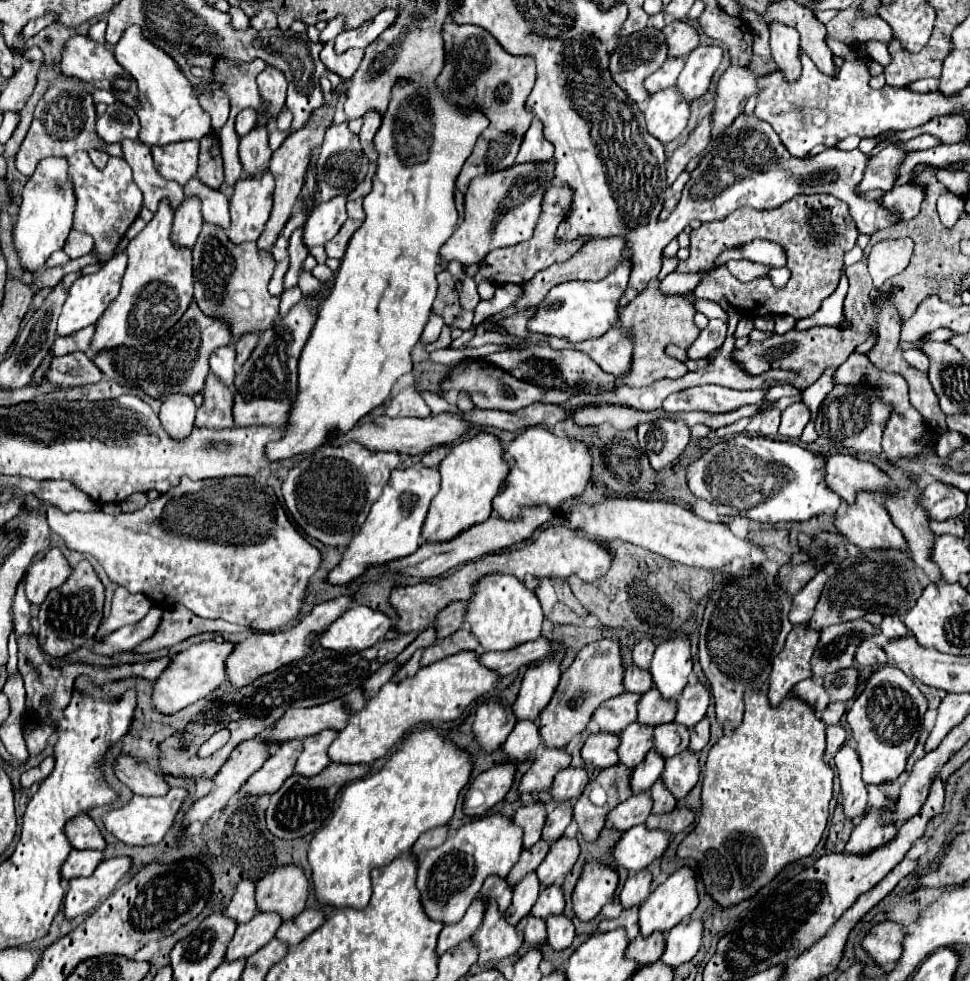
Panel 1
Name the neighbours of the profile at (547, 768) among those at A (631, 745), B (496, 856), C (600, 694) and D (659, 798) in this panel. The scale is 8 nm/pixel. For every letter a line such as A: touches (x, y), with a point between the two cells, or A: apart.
A: apart
B: apart
C: touches (554, 748)
D: apart

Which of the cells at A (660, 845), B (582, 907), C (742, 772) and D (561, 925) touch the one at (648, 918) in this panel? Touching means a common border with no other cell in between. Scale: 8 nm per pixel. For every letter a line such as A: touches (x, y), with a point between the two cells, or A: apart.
A: apart
B: apart
C: touches (693, 868)
D: apart

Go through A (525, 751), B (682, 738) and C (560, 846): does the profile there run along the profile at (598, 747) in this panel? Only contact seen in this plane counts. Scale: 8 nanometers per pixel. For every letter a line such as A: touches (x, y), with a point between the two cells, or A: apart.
A: apart
B: apart
C: apart

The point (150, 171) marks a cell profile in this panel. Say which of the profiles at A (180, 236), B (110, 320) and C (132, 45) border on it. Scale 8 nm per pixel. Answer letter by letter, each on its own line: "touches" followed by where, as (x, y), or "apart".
A: touches (179, 204)
B: touches (168, 203)
C: touches (143, 143)

